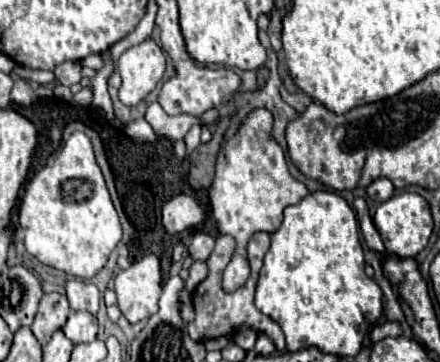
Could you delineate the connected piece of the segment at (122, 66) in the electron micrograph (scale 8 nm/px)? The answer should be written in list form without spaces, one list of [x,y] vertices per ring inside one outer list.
[[[148,38],[142,44],[128,48],[120,56],[116,70],[122,76],[122,86],[118,90],[120,102],[128,108],[136,108],[162,80],[166,58],[158,44]]]

